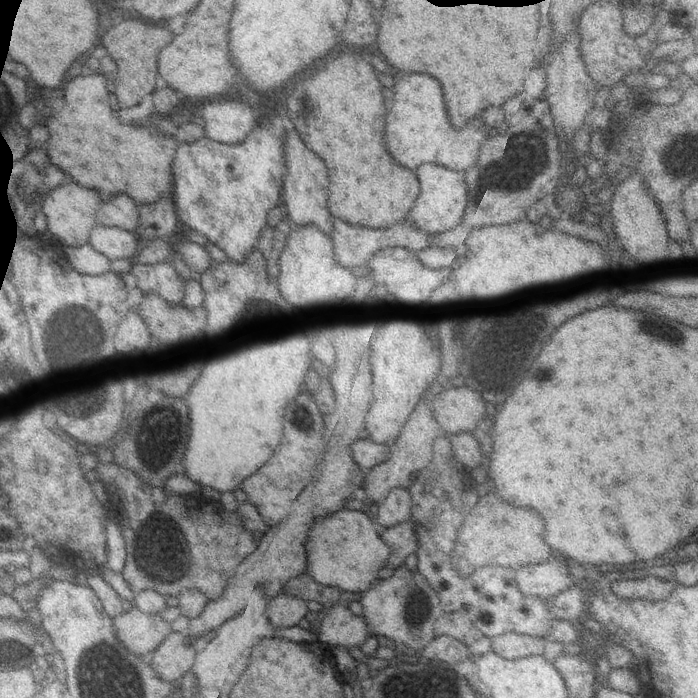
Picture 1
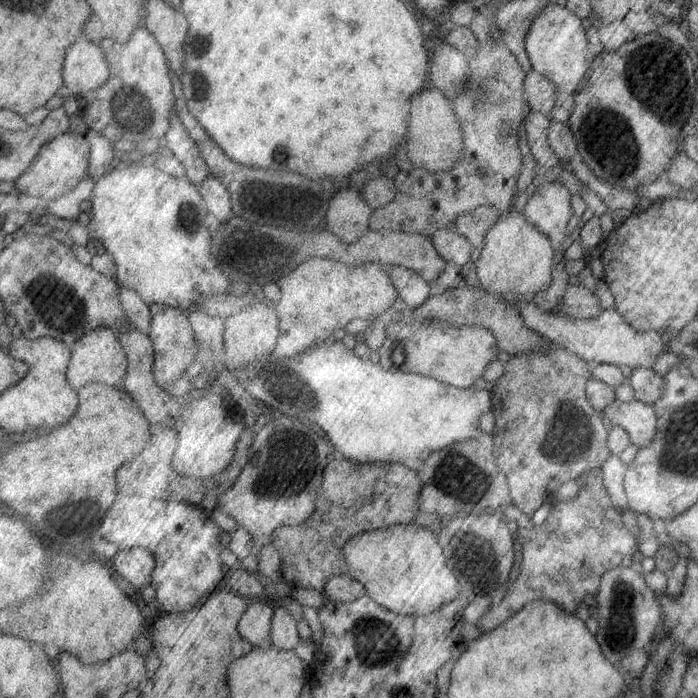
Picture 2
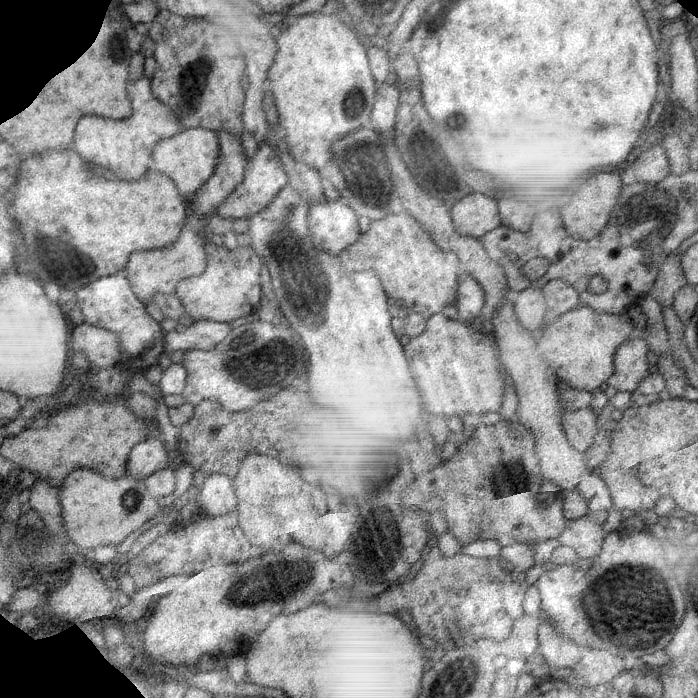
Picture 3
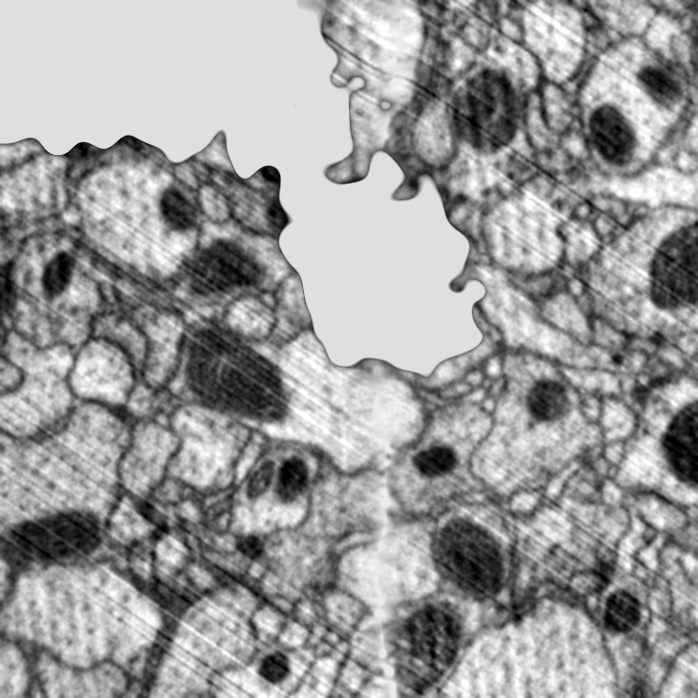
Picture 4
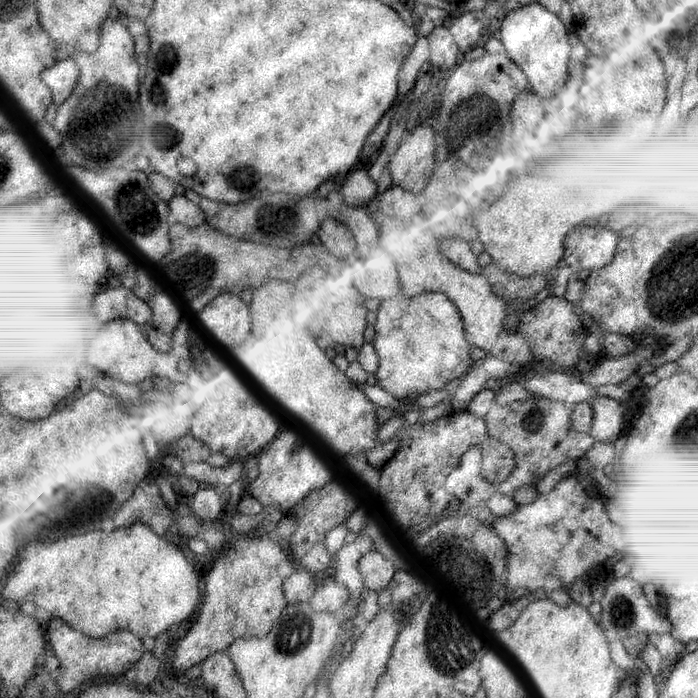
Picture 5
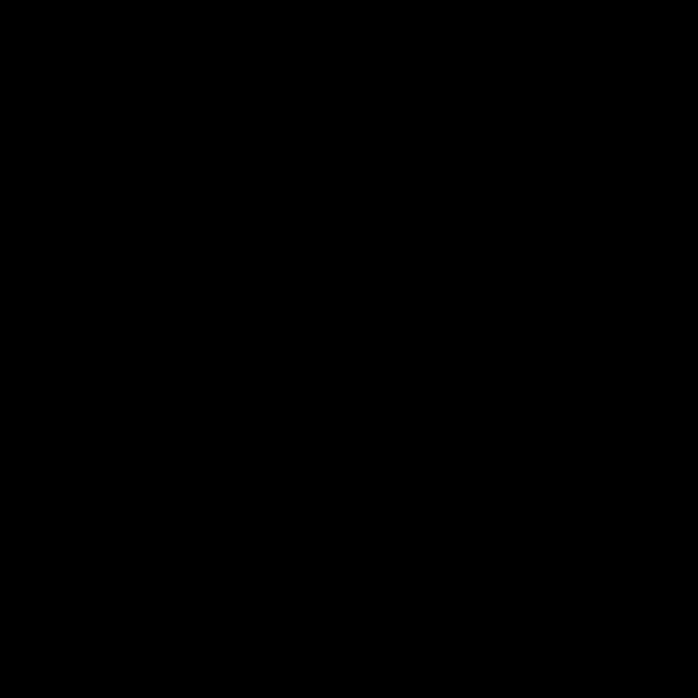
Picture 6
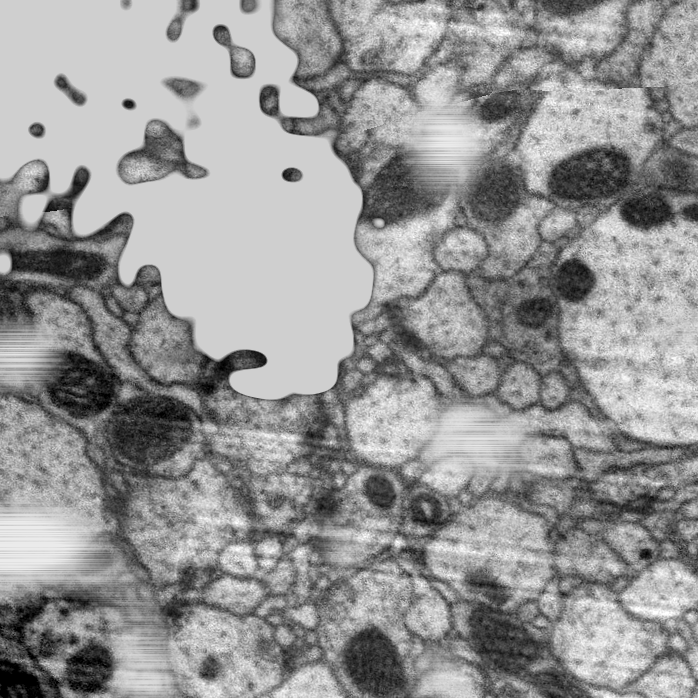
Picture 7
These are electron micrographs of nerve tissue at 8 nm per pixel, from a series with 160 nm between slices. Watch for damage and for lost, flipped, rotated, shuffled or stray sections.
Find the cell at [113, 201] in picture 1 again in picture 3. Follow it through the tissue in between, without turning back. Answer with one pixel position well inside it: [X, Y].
[153, 455]

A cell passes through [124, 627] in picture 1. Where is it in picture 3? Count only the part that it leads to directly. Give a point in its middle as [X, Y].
[583, 536]

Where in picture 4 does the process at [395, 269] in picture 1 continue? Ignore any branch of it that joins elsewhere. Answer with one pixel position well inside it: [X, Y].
[166, 330]

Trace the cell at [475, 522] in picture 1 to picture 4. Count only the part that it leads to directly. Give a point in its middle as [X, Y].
[433, 146]

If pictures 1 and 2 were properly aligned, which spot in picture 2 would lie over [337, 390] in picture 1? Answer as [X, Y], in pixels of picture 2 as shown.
[358, 343]

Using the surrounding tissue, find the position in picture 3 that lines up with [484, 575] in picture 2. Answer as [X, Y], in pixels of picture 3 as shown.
[371, 567]

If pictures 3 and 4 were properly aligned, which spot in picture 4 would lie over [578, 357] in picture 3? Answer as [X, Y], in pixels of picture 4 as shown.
[525, 260]

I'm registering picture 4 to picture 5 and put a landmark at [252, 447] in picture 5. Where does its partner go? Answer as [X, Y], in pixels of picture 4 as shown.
[223, 479]

